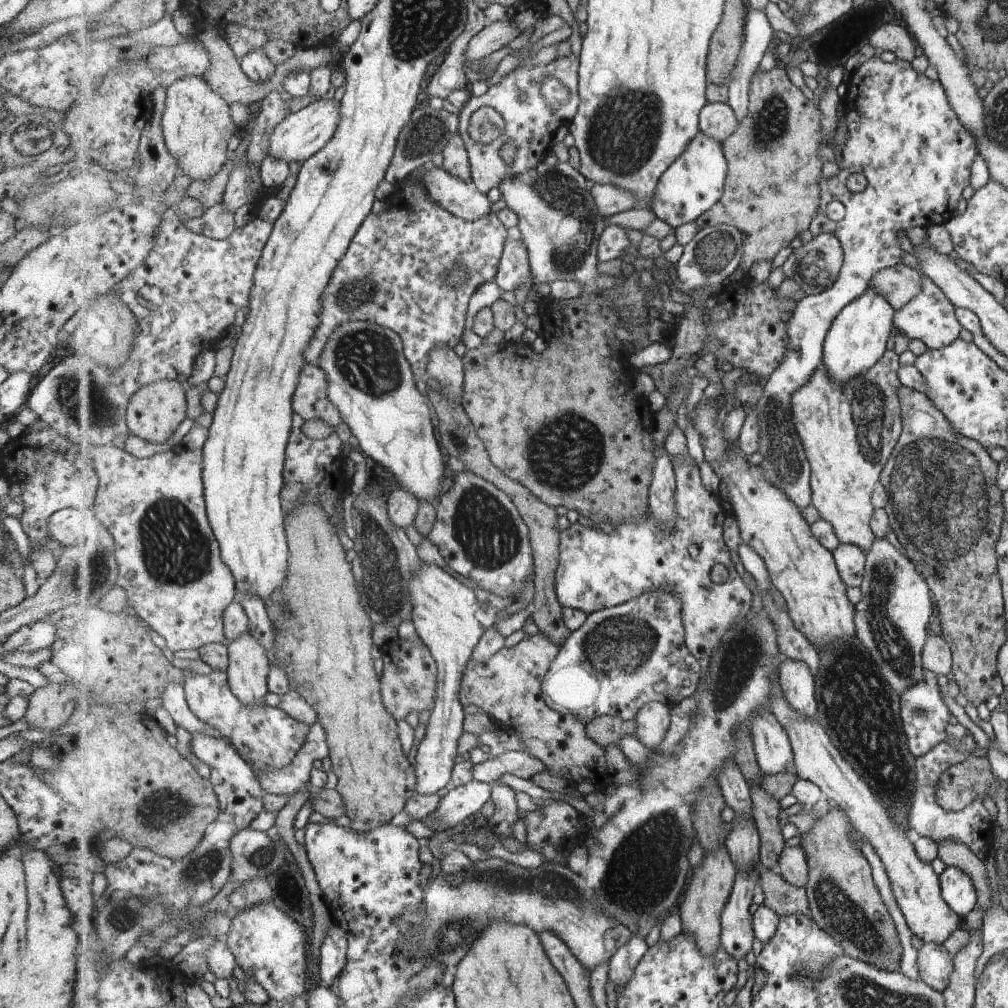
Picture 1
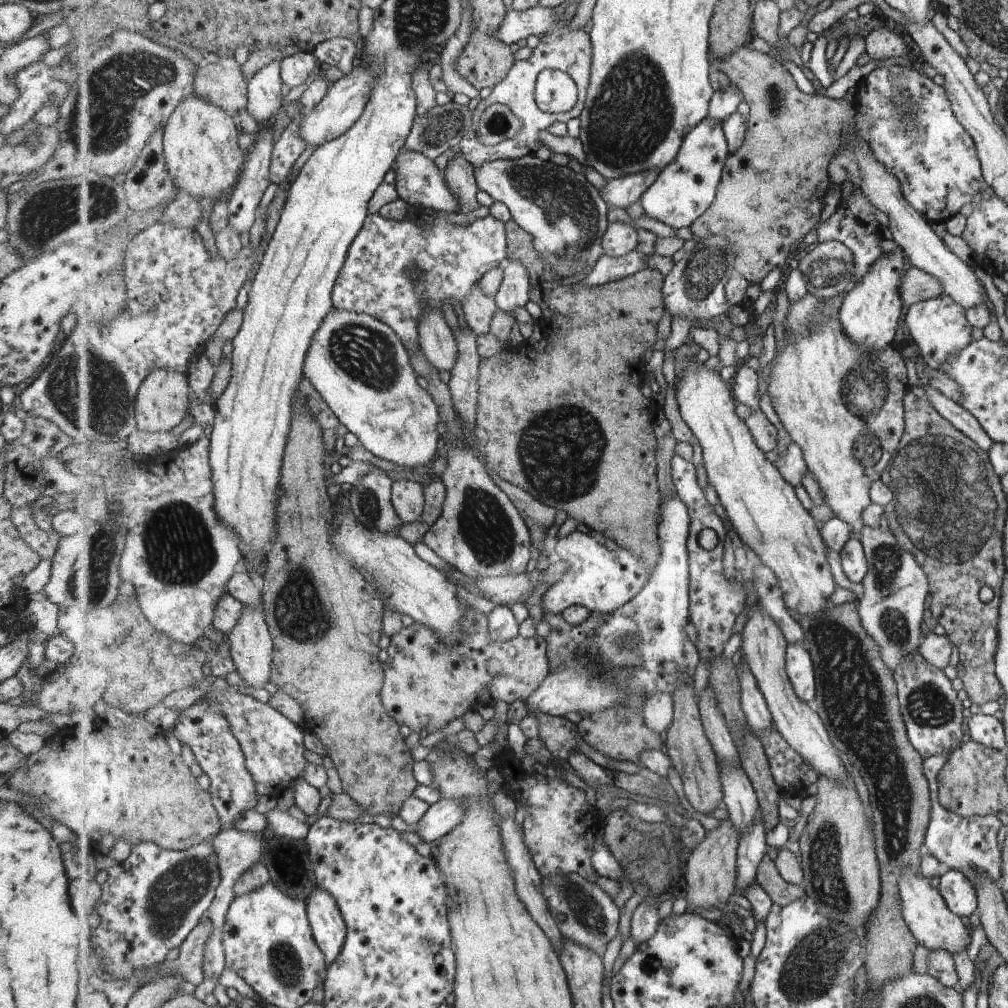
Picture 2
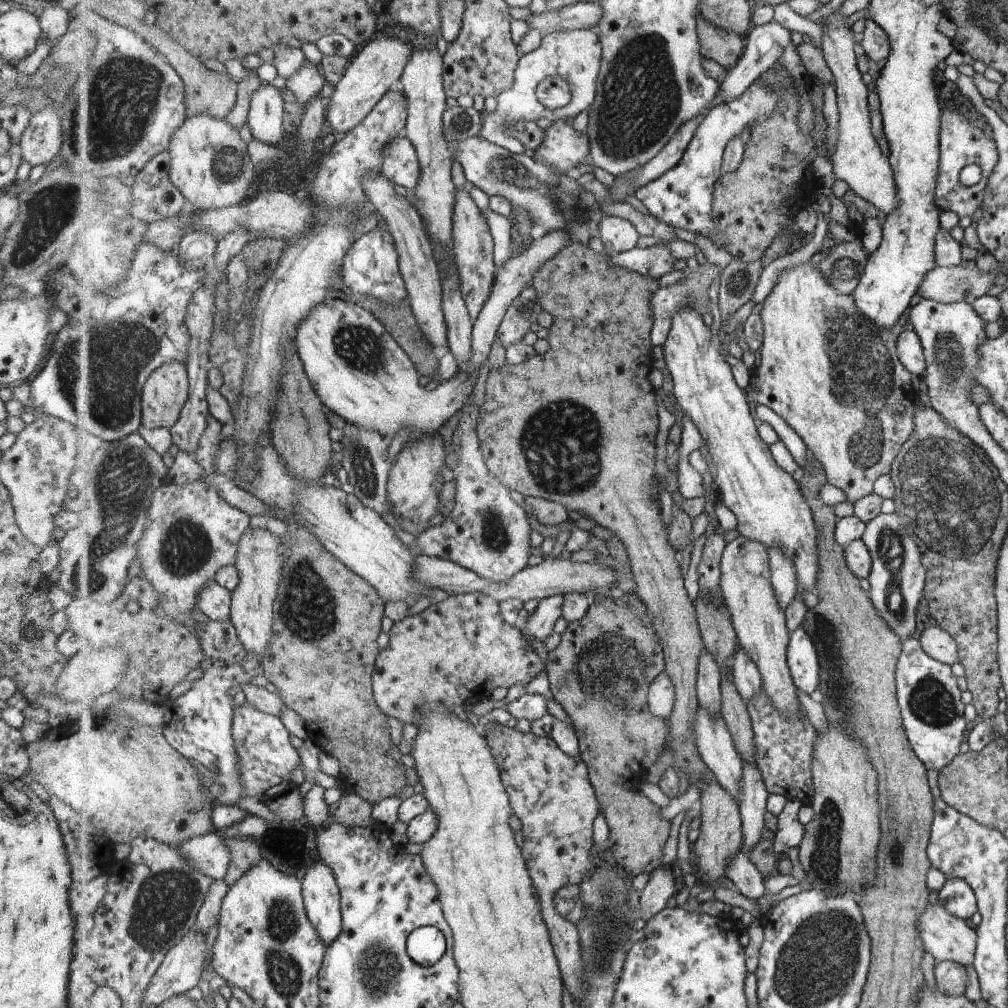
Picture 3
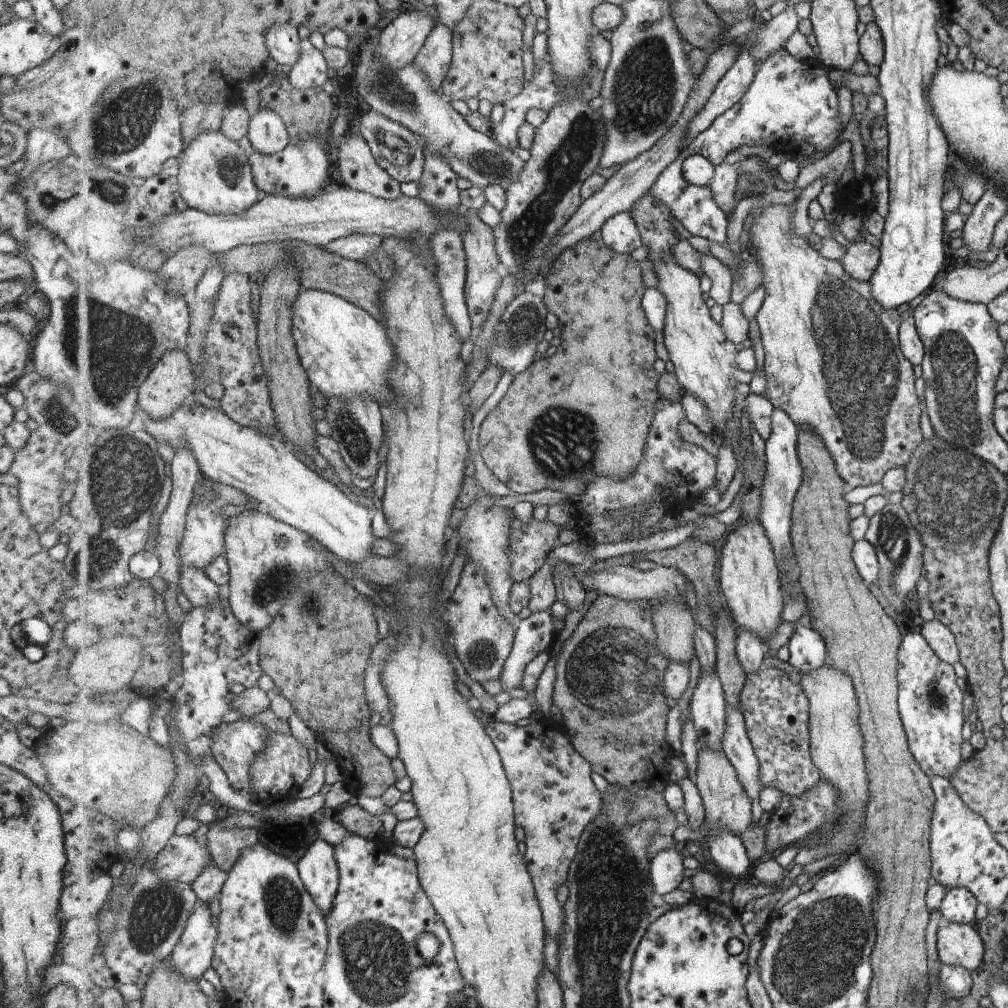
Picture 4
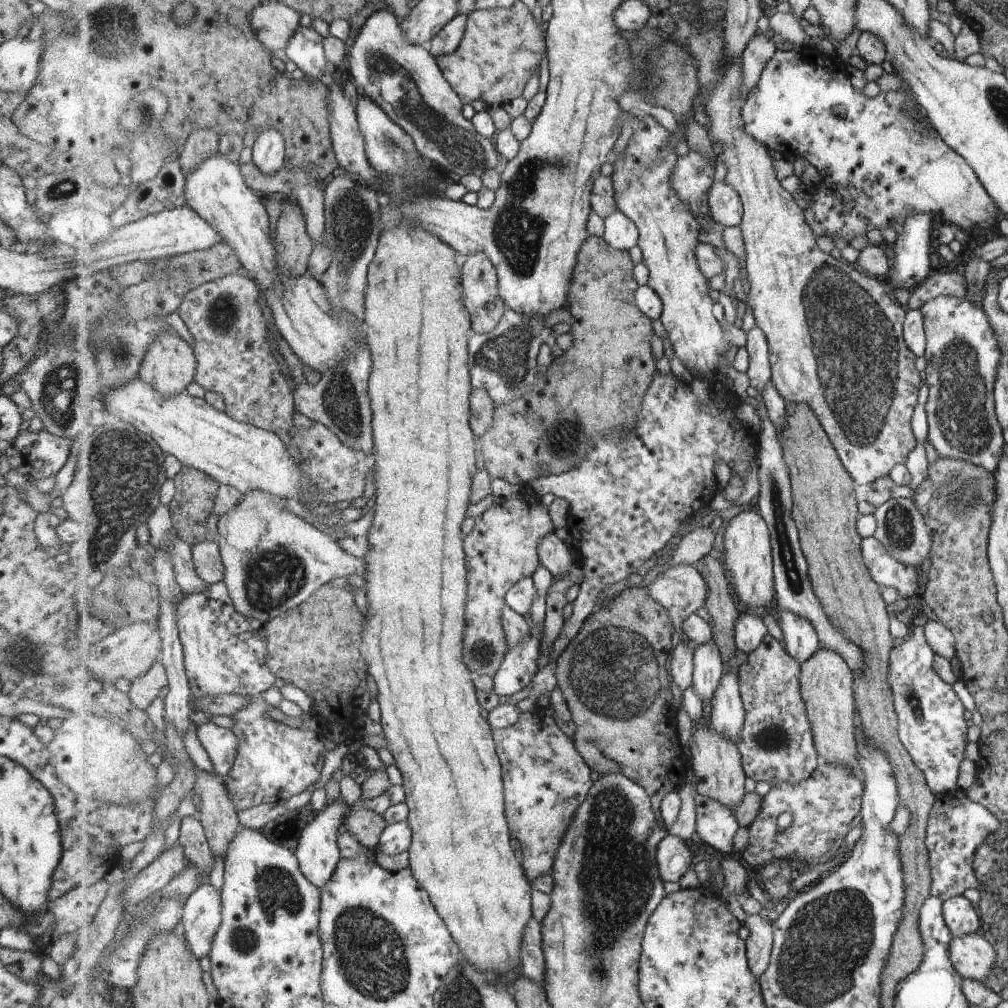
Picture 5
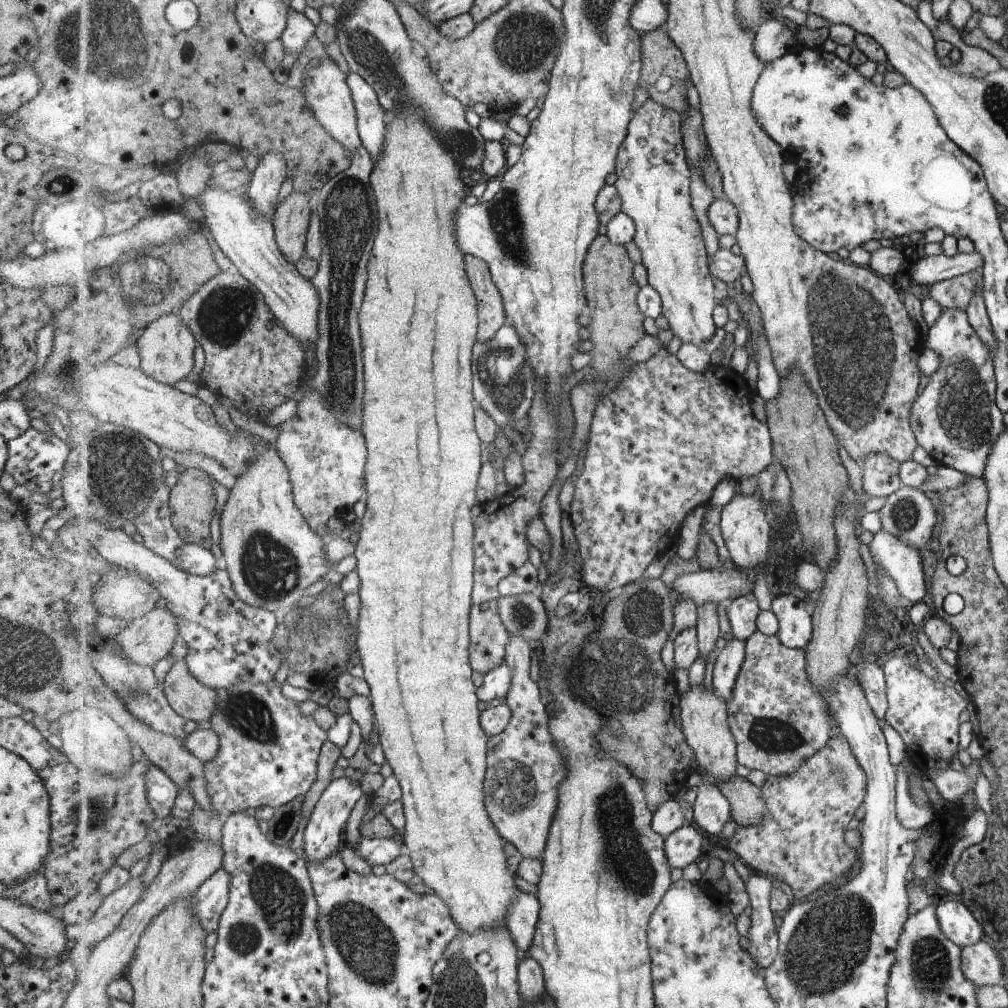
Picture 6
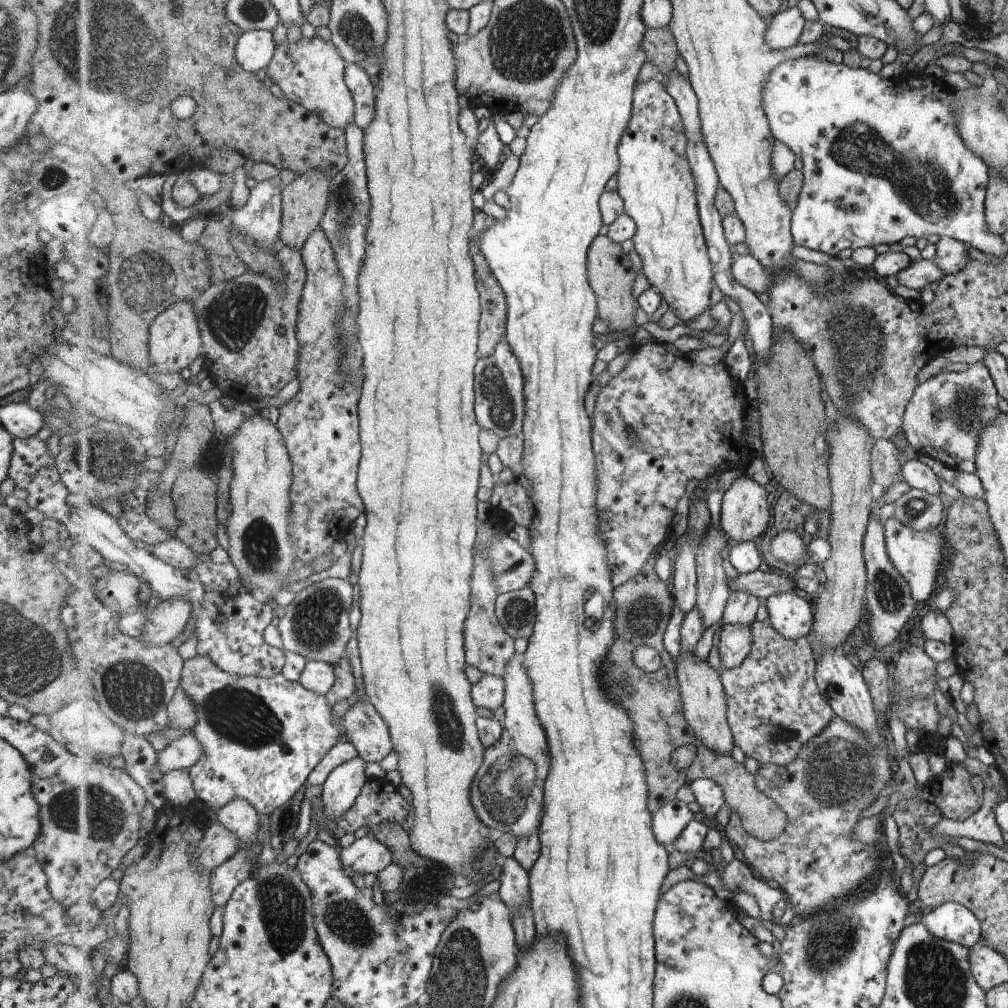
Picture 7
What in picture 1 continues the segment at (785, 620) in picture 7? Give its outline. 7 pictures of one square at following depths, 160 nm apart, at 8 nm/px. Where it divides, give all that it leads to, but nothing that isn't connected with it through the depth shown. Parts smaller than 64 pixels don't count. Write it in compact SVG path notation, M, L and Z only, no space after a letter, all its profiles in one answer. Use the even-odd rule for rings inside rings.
M785 657L777 676L791 706L800 715L815 718L819 703L816 676L810 666L802 660Z

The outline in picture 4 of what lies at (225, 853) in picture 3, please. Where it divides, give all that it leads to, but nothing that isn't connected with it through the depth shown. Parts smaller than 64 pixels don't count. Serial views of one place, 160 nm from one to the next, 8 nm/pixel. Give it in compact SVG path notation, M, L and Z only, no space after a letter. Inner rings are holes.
M194 835L173 836L155 863L163 881L192 883L211 864L212 853Z

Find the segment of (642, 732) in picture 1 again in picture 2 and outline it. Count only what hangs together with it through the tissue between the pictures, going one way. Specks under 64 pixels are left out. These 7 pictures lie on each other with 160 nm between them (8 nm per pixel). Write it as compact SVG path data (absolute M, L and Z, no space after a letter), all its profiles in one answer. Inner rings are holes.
M657 692L647 698L644 704L644 719L652 731L666 734L674 721L674 695Z

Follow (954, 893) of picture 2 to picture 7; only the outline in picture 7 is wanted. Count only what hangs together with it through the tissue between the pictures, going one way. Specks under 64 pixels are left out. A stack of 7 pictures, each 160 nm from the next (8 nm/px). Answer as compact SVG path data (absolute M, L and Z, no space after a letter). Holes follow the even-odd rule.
M953 901L935 907L922 916L921 922L934 937L968 949L983 941L981 921L970 909Z

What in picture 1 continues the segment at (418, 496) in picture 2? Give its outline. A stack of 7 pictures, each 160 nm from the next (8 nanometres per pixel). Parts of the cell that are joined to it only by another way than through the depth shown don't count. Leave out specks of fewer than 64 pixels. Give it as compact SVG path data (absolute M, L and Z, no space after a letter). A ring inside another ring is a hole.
M401 486L387 495L388 513L396 527L405 529L413 525L419 512L420 500Z

